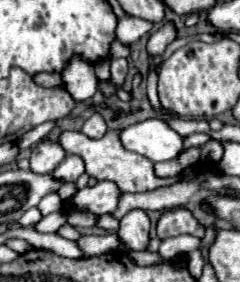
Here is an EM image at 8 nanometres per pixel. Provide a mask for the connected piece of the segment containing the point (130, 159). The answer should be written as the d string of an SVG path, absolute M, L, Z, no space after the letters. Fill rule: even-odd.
M112 129L112 131L106 131L104 137L100 139L92 139L80 131L64 131L60 135L60 145L66 149L66 153L74 153L74 155L80 155L86 163L86 173L90 177L96 177L98 181L102 179L108 179L108 181L116 181L118 187L124 191L124 193L144 193L144 191L154 191L154 189L160 189L160 187L166 187L166 185L174 185L178 181L184 181L184 179L194 179L198 177L202 171L210 171L212 175L222 175L212 163L198 163L194 167L194 171L190 175L176 175L176 177L158 177L154 173L154 163L148 161L146 157L138 155L138 153L132 153L128 149L124 149L122 141L120 141L120 129Z

